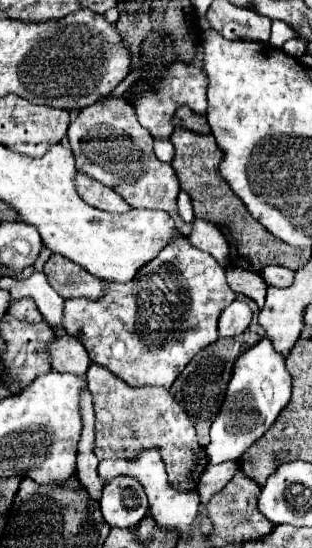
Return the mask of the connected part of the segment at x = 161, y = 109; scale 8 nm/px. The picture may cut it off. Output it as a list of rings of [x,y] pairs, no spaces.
[[[175,61],[175,65],[167,67],[159,83],[147,89],[139,89],[139,97],[131,97],[131,105],[135,109],[139,123],[151,133],[153,139],[169,139],[174,130],[172,119],[176,109],[181,105],[186,105],[195,113],[203,115],[207,109],[205,93],[207,93],[207,73],[203,73],[203,67],[183,65],[183,61]]]

